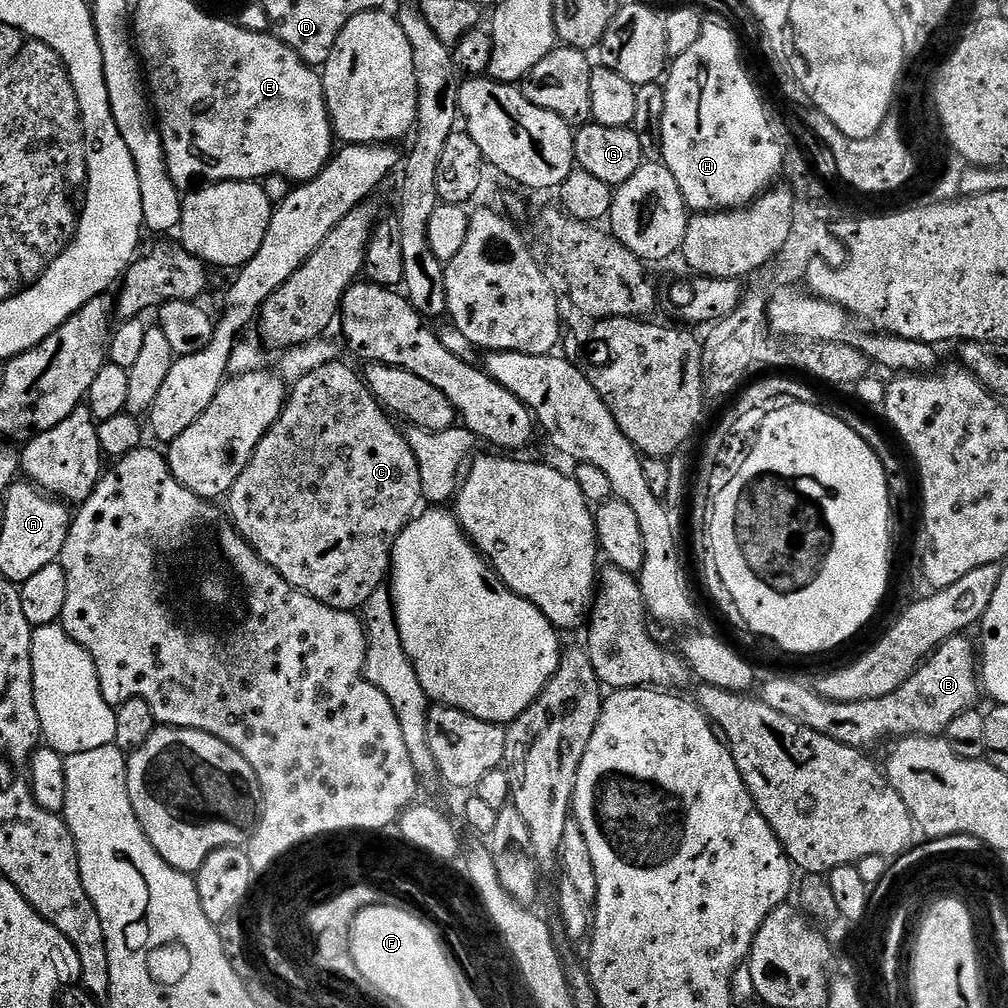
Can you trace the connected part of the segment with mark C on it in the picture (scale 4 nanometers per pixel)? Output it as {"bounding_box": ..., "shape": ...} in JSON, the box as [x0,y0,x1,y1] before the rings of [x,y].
{"bounding_box":[227,362,424,612],"shape":[[[341,362],[323,364],[318,370],[310,370],[306,378],[295,381],[291,385],[284,401],[284,409],[276,424],[264,435],[262,442],[254,450],[246,470],[238,474],[238,482],[227,494],[228,512],[232,515],[231,527],[240,533],[248,545],[260,555],[290,586],[297,588],[299,592],[310,594],[310,598],[318,598],[331,608],[337,608],[343,612],[356,612],[363,609],[364,604],[389,579],[392,566],[392,547],[402,534],[402,530],[408,525],[408,521],[417,515],[418,509],[424,500],[422,494],[422,474],[418,474],[418,458],[414,458],[414,450],[410,450],[408,437],[403,431],[399,432],[392,423],[393,417],[381,408],[380,404],[372,397],[368,389],[365,377],[359,376],[352,368],[347,368]]]}

